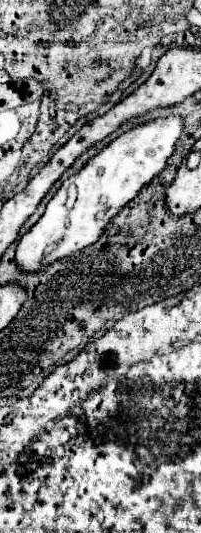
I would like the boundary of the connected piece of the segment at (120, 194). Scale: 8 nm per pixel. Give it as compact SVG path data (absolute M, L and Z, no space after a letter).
M174 115L134 127L132 131L114 139L76 175L62 183L58 193L46 205L46 211L38 223L18 241L16 265L24 273L34 273L98 241L118 211L130 203L130 199L134 199L142 187L148 187L148 183L152 183L152 179L164 171L180 133L182 119Z

